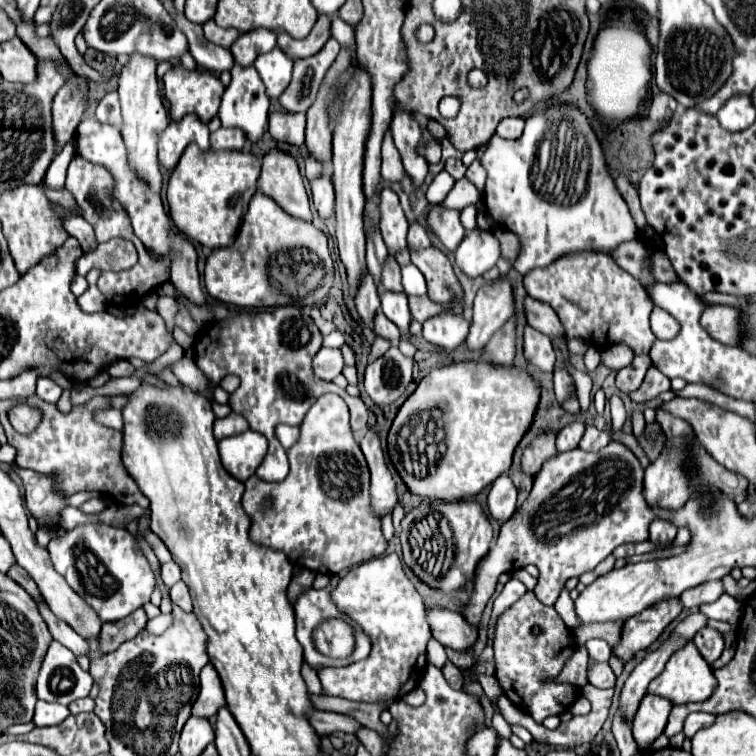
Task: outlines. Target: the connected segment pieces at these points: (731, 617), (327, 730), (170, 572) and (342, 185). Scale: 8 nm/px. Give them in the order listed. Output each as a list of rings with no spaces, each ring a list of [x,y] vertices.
[[[722,594],[716,602],[712,604],[704,604],[700,608],[708,618],[714,618],[714,620],[726,620],[726,622],[738,622],[740,616],[742,616],[742,606],[738,600],[734,600],[732,596],[728,594]]]
[[[312,710],[308,712],[308,722],[312,724],[312,728],[324,736],[324,734],[332,734],[334,730],[342,730],[342,732],[356,732],[360,728],[360,724],[344,714],[336,714],[336,712],[322,712],[322,710]]]
[[[168,562],[162,564],[162,580],[166,586],[172,586],[180,580],[180,566],[176,562]]]
[[[360,64],[356,66],[356,74],[352,76],[352,82],[348,82],[348,86],[344,86],[344,110],[340,110],[340,118],[336,118],[336,126],[334,126],[334,192],[336,192],[336,240],[338,240],[338,250],[340,250],[340,260],[346,266],[348,272],[348,282],[350,282],[350,294],[354,294],[354,302],[358,308],[358,314],[362,316],[362,320],[372,326],[372,318],[376,314],[376,310],[380,308],[382,302],[382,312],[386,314],[376,314],[376,322],[374,322],[374,332],[382,338],[388,338],[392,344],[398,344],[400,340],[400,330],[408,330],[408,324],[412,320],[410,310],[408,310],[408,300],[406,294],[400,292],[382,292],[378,298],[378,290],[376,284],[372,282],[372,274],[368,274],[368,270],[364,268],[364,246],[366,246],[366,238],[364,238],[364,190],[362,190],[362,168],[364,168],[364,150],[366,150],[366,140],[368,140],[368,132],[370,132],[370,124],[372,124],[372,80],[370,74],[366,70],[360,68]]]

